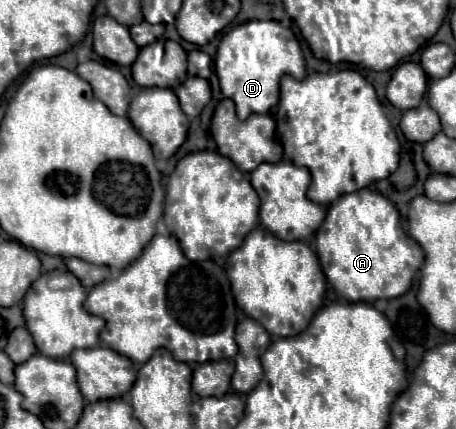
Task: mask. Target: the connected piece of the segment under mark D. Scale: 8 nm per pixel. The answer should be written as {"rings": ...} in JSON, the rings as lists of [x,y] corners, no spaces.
{"rings":[[[252,20],[234,26],[222,36],[216,52],[216,76],[222,94],[234,100],[240,120],[250,114],[266,114],[278,104],[278,84],[284,74],[296,80],[306,76],[302,50],[290,28],[274,20]]]}

